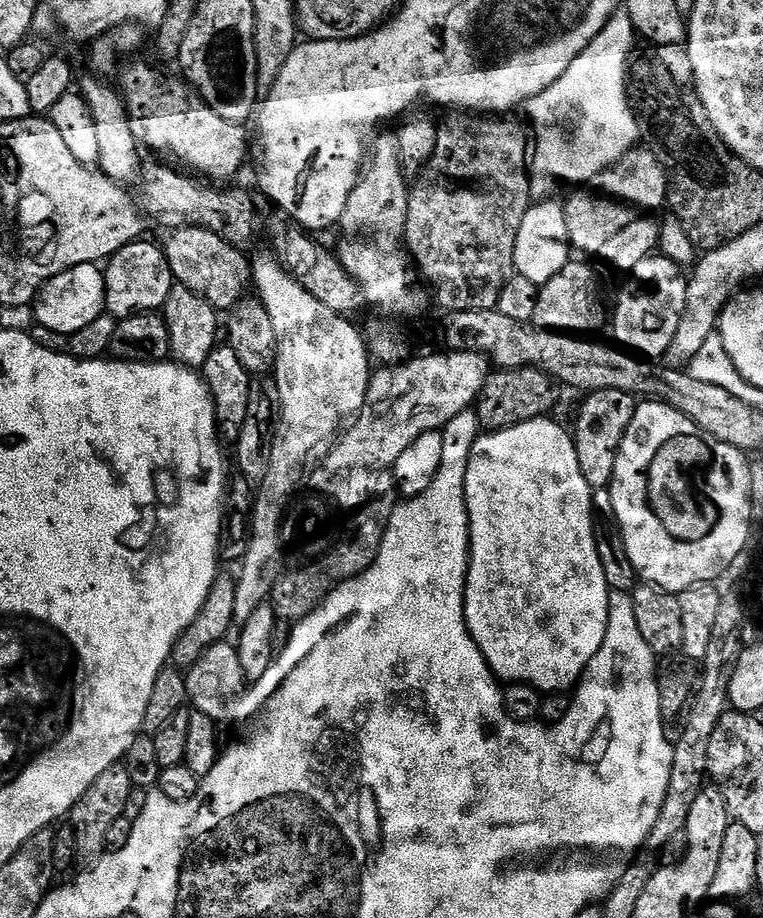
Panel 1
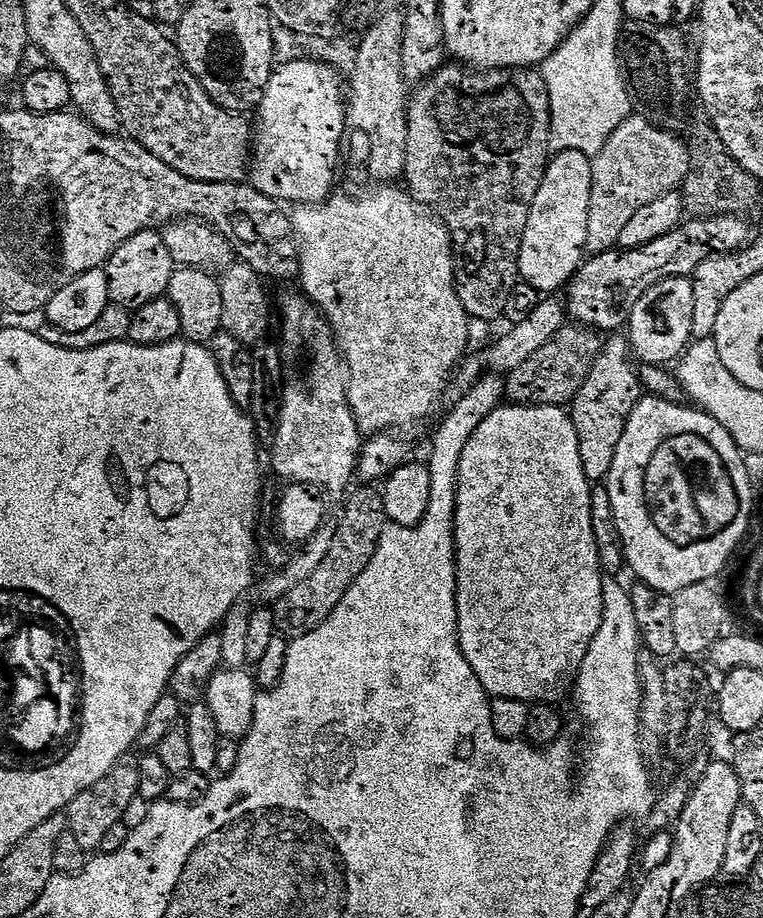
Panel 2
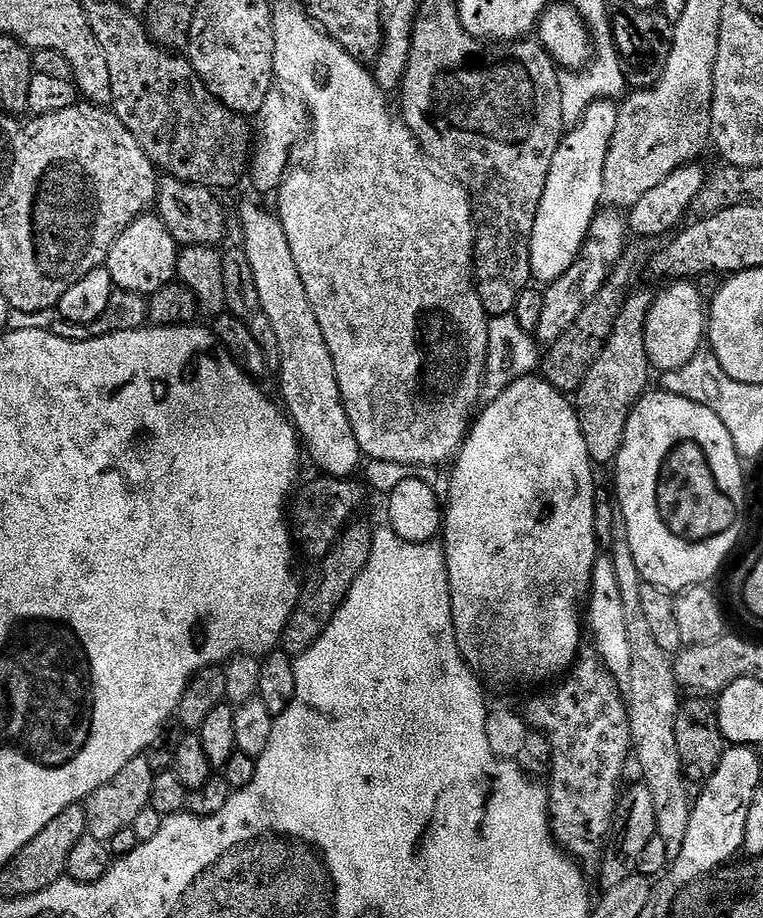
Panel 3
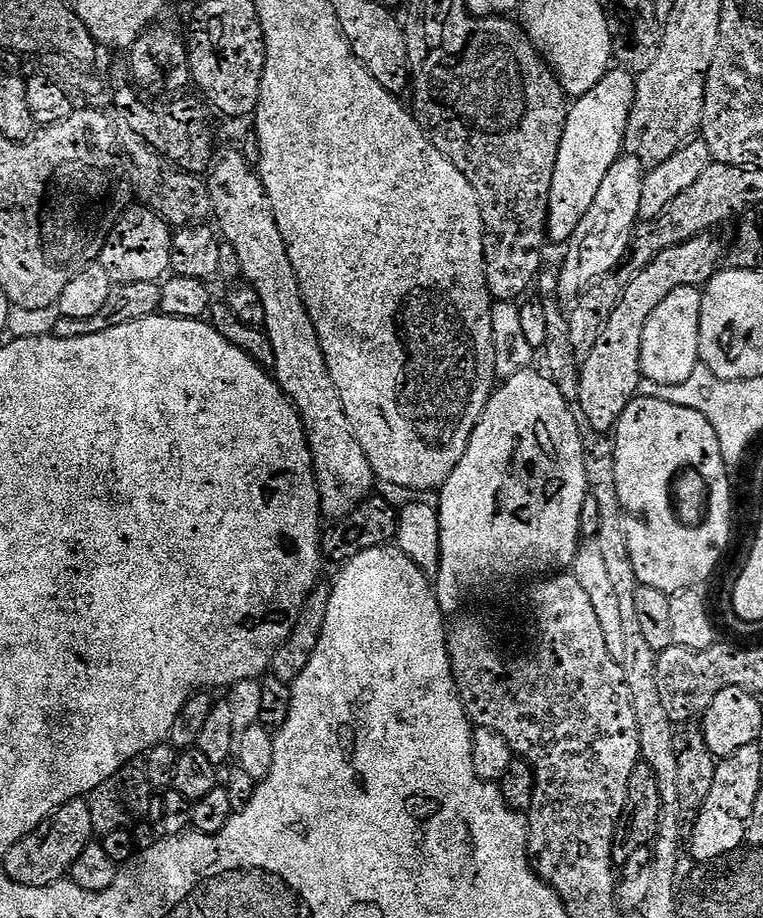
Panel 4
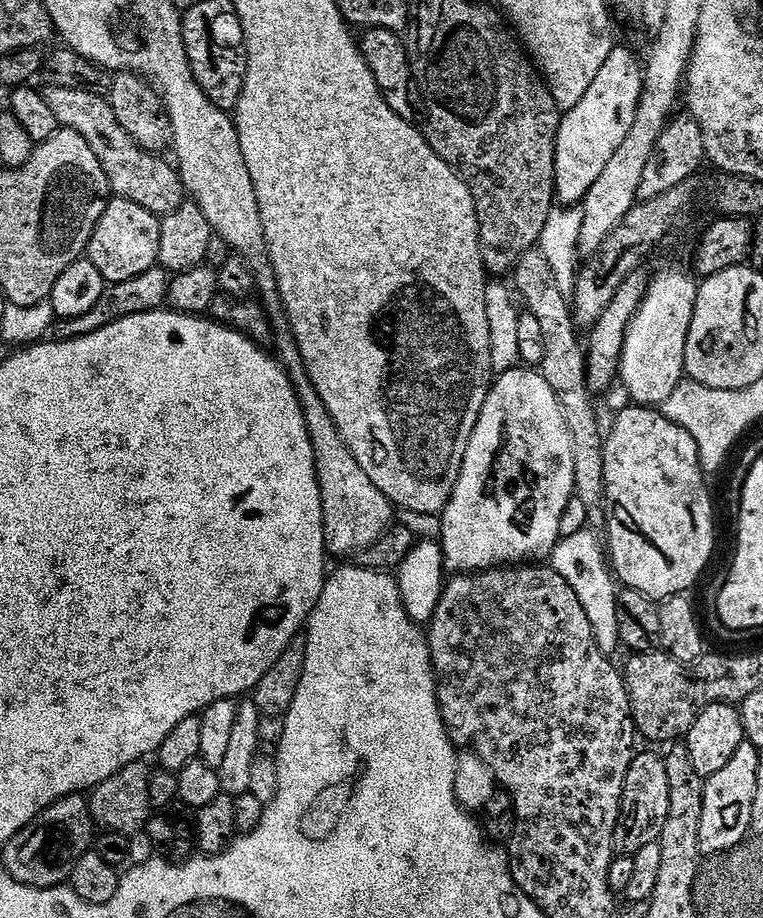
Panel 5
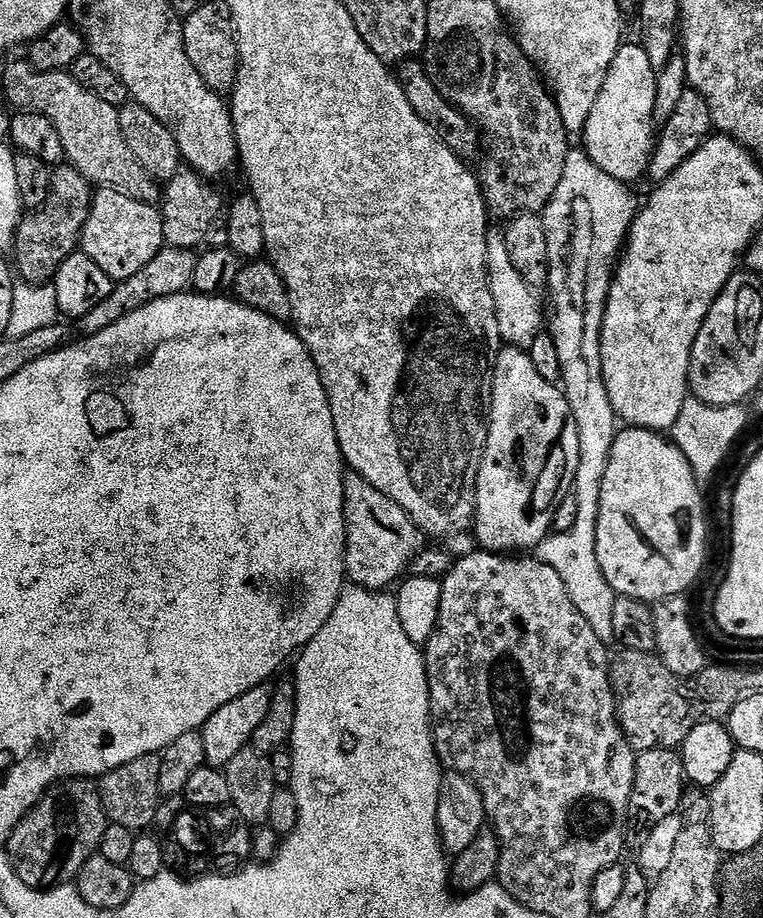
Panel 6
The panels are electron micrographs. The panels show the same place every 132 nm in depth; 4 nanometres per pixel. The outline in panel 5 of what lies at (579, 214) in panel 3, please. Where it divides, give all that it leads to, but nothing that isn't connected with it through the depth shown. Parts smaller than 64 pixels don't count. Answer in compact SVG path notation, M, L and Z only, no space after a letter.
M613 47L598 77L578 106L563 113L556 135L556 194L565 205L579 205L585 194L602 178L602 170L610 166L610 158L626 142L630 126L638 114L644 93L643 65L628 48Z

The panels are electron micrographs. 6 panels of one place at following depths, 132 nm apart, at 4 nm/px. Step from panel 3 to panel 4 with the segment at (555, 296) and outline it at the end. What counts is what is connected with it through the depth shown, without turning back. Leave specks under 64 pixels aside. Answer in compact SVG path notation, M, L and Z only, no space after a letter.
M624 154L614 162L614 166L610 166L606 178L602 178L602 186L598 186L598 194L590 210L586 210L586 218L578 222L578 230L574 230L563 249L564 261L558 267L560 281L556 291L561 301L576 301L591 284L596 284L624 261L632 231L640 220L645 171L645 165L640 163L637 156Z

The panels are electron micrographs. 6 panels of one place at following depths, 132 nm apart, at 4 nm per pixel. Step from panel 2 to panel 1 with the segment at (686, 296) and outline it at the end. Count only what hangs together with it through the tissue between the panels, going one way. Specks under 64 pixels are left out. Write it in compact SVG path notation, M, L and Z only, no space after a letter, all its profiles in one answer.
M653 254L647 260L638 262L630 270L624 289L616 296L616 309L610 312L612 336L621 349L640 358L663 357L668 351L674 334L678 334L680 319L686 306L688 281L681 265L675 264L663 254Z

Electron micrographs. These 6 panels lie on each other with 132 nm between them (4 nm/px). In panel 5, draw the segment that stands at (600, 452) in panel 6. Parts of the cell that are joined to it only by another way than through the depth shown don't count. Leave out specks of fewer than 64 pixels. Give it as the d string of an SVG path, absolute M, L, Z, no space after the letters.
M572 532L561 539L550 557L550 567L578 594L578 602L582 602L582 610L586 610L586 618L590 618L590 626L594 630L594 638L604 655L615 657L616 648L621 647L620 631L618 630L618 584L606 555L605 545L592 532Z

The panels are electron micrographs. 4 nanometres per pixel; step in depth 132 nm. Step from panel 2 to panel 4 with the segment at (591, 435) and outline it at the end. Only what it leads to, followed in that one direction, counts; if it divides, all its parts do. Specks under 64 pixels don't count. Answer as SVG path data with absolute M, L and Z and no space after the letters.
M714 234L696 236L687 240L686 243L675 244L669 250L664 250L652 259L646 268L638 273L627 284L626 290L619 299L618 306L610 314L610 318L603 324L602 332L598 336L591 350L583 357L580 364L580 398L578 401L578 412L583 423L591 431L611 433L616 423L622 418L622 410L626 410L629 402L636 399L640 391L640 362L641 362L641 340L648 317L674 292L676 289L703 287L719 271L719 262L723 259L724 249L721 242Z

